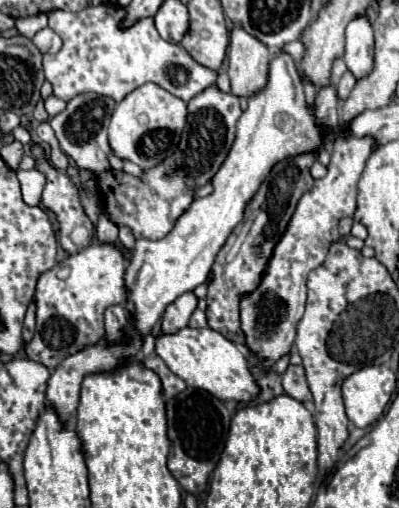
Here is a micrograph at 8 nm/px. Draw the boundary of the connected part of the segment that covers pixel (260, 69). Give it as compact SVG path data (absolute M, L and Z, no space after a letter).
M239 23L231 29L229 43L229 77L231 77L231 93L237 97L249 97L263 89L267 83L267 67L269 67L269 47L259 43L253 35L247 35Z

